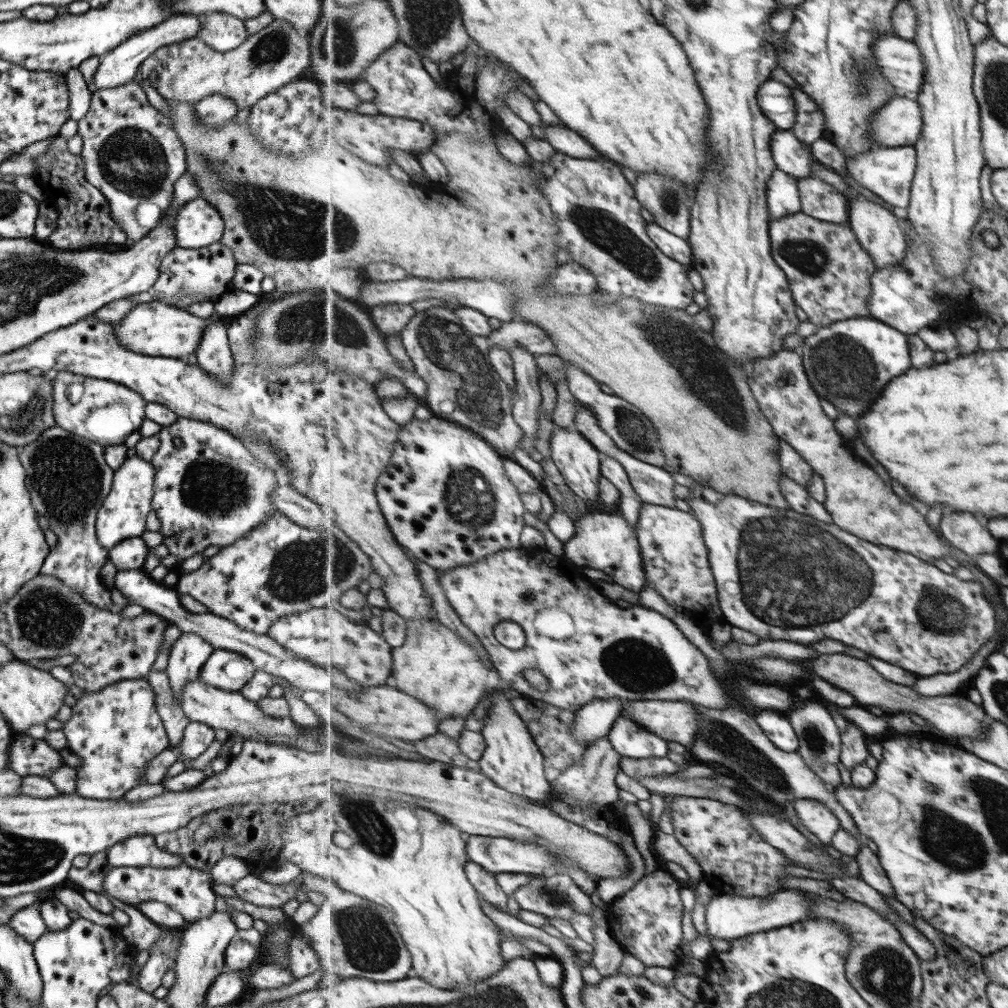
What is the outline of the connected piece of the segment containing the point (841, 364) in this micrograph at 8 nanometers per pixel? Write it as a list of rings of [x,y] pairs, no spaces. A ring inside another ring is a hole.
[[[853,318],[819,327],[816,333],[805,338],[802,356],[804,368],[808,371],[808,378],[821,398],[828,400],[836,409],[839,408],[838,412],[859,416],[869,410],[869,406],[881,396],[883,388],[895,376],[901,376],[911,368],[911,350],[910,335],[885,324],[885,321],[873,318]]]

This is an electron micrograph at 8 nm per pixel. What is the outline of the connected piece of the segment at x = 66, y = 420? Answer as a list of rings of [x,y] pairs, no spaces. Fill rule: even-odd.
[[[70,372],[51,373],[52,415],[54,424],[67,432],[72,432],[89,442],[102,447],[123,445],[131,432],[137,431],[143,422],[146,400],[133,389],[110,382],[109,380],[86,378]],[[79,383],[83,386],[81,397],[71,404],[65,396],[67,386]]]

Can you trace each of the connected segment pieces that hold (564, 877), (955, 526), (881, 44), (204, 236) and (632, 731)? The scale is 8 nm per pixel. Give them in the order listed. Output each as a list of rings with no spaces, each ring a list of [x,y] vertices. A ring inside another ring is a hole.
[[[566,872],[537,875],[529,884],[520,886],[515,891],[514,898],[520,908],[543,914],[548,918],[558,916],[570,920],[576,912],[589,915],[594,910],[592,895],[585,894]]]
[[[955,512],[941,520],[940,530],[946,540],[972,557],[977,554],[997,554],[1000,540],[989,536],[989,528],[983,526],[969,512]]]
[[[881,35],[876,40],[874,59],[889,82],[906,95],[917,96],[924,86],[926,61],[915,40]]]
[[[201,197],[187,201],[177,211],[173,228],[175,246],[199,249],[218,242],[224,222],[220,214]]]
[[[619,717],[608,737],[614,749],[629,758],[665,758],[670,751],[668,740],[659,738],[629,717]]]

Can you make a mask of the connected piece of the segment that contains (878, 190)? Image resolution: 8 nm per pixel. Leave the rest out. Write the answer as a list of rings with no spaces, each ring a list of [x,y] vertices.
[[[914,146],[873,148],[847,162],[849,177],[903,213],[912,197],[912,182],[918,168],[917,155],[918,151]]]

